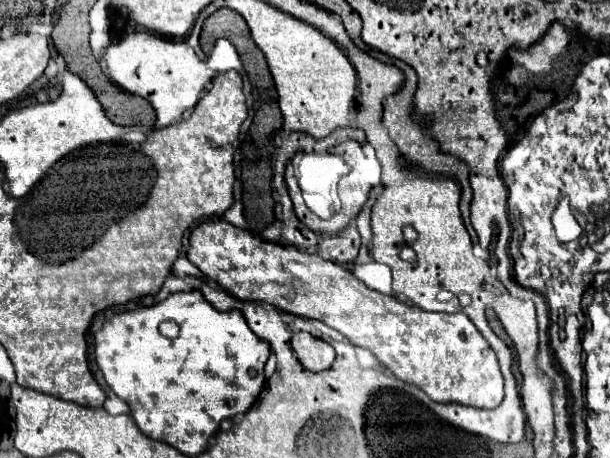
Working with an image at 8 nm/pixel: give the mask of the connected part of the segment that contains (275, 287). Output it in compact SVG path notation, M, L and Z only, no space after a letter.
M204 220L190 232L190 246L186 258L208 278L218 282L218 286L232 294L238 300L248 302L266 302L276 308L282 308L294 316L314 318L330 328L342 332L352 344L370 350L384 366L388 366L400 380L416 384L422 388L434 402L458 402L474 408L496 408L504 398L504 378L496 360L494 350L488 346L484 336L466 318L466 314L448 314L448 312L426 312L420 306L406 304L396 296L388 296L368 288L352 272L310 254L298 246L284 246L268 242L260 236L254 236L248 230L236 228L226 220Z

